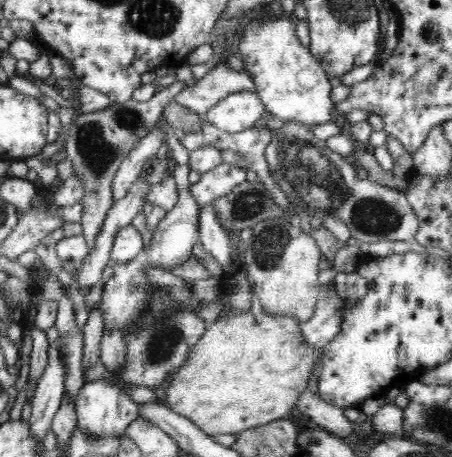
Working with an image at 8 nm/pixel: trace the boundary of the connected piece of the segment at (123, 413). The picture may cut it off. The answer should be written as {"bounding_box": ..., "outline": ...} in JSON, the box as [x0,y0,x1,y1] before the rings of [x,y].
{"bounding_box":[75,379,138,436],"outline":[[[98,379],[85,383],[76,396],[75,406],[78,418],[76,427],[96,436],[122,436],[126,428],[138,418],[138,404],[130,398],[126,389],[121,389],[108,380]]]}

